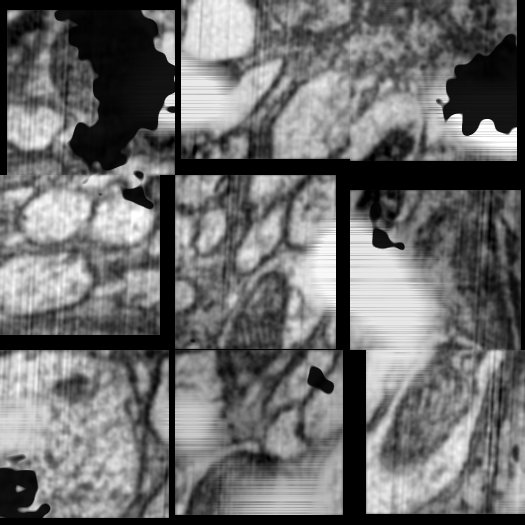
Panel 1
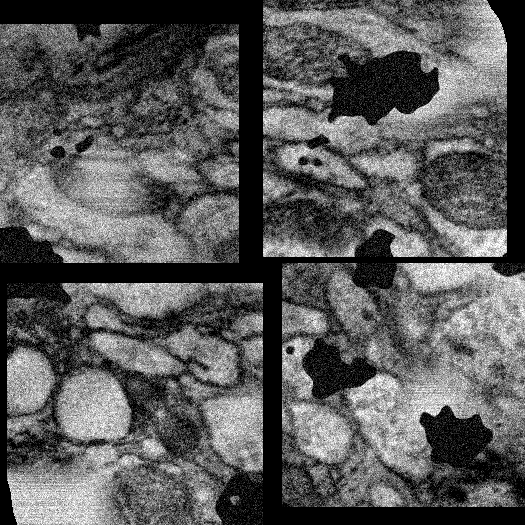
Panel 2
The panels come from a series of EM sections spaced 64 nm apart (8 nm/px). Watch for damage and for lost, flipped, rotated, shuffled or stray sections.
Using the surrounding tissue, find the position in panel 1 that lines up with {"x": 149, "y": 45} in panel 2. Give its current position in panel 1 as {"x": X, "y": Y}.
{"x": 509, "y": 287}

